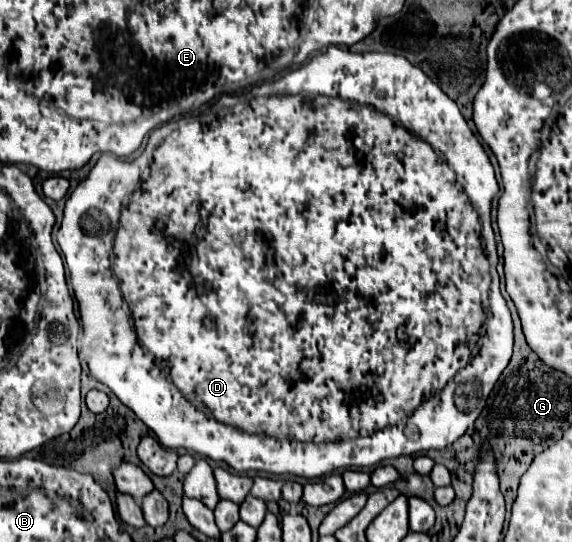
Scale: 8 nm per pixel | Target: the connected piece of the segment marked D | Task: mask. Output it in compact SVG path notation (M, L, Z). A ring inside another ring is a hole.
M329 47L327 53L313 57L301 69L257 85L255 93L251 95L251 89L245 89L237 95L221 95L213 103L169 121L167 139L163 139L163 125L157 127L149 137L155 143L147 143L141 153L143 171L139 159L129 161L103 153L89 175L69 195L57 243L65 255L71 289L79 303L83 327L81 353L89 365L89 373L107 385L157 435L163 447L195 451L213 461L223 461L239 473L263 471L317 479L333 469L361 469L385 459L449 447L475 423L513 351L513 323L499 287L497 243L491 222L491 199L499 187L487 153L465 123L455 101L401 55L349 53L343 48ZM263 91L279 91L279 95L263 95ZM115 239L127 239L123 273L119 275L115 273L115 259L111 259Z

